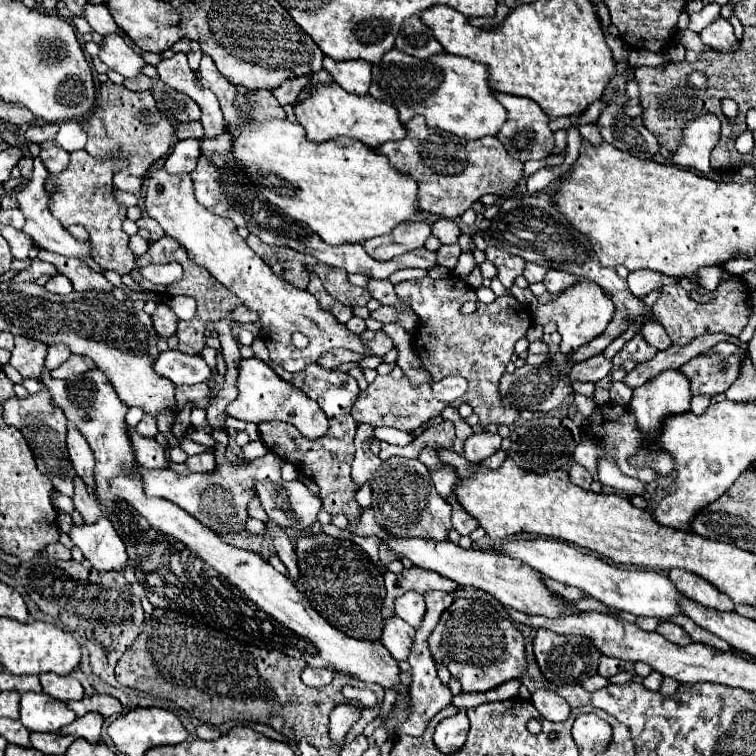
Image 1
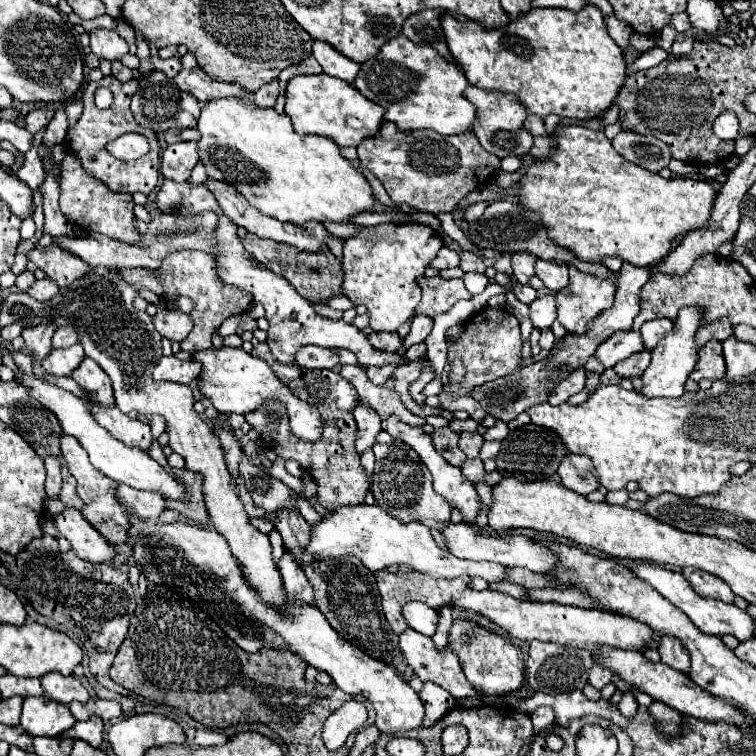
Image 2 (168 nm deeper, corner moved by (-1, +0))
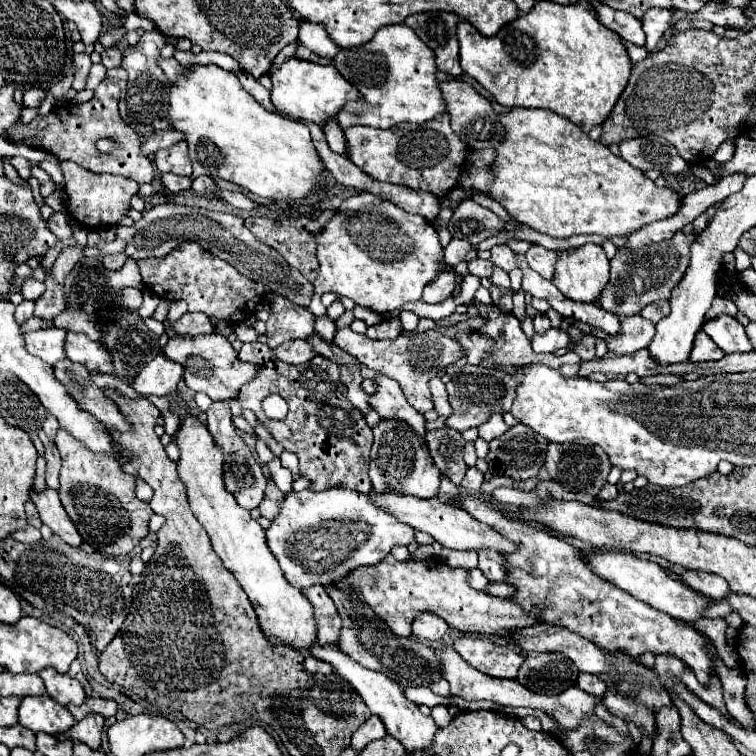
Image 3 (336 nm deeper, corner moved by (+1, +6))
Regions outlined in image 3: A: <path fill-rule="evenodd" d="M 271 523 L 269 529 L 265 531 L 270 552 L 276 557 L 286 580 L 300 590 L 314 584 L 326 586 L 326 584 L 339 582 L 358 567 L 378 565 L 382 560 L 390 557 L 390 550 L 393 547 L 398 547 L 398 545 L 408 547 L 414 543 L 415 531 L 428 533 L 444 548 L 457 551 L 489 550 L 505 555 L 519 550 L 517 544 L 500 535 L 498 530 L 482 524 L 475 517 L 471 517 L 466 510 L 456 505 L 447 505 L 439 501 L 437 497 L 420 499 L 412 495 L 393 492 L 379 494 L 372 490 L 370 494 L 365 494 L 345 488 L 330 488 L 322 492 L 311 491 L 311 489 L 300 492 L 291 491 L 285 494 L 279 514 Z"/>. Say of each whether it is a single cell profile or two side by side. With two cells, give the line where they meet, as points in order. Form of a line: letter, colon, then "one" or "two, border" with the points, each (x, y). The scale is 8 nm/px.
A: two, border (369, 494), (368, 496), (372, 501), (409, 524), (415, 530)

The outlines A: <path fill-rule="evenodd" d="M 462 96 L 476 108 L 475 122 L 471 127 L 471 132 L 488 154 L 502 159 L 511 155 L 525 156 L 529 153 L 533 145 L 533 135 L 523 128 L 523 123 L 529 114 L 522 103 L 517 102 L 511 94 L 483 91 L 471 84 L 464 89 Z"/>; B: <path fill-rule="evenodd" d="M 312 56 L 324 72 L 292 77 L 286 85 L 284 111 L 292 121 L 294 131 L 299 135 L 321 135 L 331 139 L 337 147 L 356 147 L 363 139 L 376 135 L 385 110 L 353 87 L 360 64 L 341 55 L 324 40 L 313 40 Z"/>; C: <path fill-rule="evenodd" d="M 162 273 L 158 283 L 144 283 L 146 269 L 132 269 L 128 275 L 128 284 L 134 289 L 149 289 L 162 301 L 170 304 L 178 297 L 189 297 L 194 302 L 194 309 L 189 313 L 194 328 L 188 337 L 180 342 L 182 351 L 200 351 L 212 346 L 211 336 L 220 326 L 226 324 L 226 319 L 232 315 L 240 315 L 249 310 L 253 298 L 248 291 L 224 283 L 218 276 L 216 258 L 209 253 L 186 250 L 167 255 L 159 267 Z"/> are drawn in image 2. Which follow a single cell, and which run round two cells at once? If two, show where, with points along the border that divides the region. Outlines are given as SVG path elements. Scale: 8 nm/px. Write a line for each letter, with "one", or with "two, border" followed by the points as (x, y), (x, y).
A: one
B: two, border (323, 72), (338, 78), (352, 84)
C: one

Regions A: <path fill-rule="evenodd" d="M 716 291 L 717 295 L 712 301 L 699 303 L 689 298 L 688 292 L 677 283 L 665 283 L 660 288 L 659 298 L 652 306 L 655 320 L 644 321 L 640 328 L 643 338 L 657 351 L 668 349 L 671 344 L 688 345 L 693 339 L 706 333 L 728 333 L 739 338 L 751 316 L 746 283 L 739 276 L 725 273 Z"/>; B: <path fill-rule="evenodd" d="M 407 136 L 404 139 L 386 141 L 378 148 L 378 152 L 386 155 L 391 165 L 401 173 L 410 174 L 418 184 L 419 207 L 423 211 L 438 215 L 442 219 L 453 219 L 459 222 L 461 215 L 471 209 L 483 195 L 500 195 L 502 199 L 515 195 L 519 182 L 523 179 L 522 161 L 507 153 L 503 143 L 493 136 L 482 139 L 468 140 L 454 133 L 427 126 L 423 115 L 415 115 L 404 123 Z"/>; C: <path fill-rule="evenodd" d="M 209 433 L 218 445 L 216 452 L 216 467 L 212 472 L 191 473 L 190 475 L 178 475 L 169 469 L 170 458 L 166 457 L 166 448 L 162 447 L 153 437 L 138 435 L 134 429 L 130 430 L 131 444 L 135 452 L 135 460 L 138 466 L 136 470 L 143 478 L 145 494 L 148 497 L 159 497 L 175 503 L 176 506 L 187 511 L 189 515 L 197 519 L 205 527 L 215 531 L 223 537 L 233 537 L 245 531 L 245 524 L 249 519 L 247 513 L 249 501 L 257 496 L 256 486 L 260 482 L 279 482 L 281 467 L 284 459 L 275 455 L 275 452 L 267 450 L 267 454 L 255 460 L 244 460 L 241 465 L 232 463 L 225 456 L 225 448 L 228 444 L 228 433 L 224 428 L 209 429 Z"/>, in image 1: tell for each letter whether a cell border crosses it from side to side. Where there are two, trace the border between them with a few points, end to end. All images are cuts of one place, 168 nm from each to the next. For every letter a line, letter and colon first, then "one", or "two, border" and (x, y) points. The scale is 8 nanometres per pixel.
A: two, border (655, 320), (662, 326), (672, 343)
B: one
C: two, border (138, 466), (140, 465), (149, 470), (168, 468)

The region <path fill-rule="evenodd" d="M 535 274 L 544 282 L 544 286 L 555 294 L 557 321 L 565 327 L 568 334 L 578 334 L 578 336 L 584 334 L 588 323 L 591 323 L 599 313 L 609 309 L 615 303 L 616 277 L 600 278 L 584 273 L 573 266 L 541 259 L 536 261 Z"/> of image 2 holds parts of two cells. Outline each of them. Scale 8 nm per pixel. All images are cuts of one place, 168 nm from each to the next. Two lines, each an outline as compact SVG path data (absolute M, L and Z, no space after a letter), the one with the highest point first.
M537 259L535 274L553 294L564 289L569 283L569 266Z
M569 266L568 285L555 293L557 321L565 327L568 334L578 334L578 336L584 334L588 323L615 303L616 289L616 277L600 278Z

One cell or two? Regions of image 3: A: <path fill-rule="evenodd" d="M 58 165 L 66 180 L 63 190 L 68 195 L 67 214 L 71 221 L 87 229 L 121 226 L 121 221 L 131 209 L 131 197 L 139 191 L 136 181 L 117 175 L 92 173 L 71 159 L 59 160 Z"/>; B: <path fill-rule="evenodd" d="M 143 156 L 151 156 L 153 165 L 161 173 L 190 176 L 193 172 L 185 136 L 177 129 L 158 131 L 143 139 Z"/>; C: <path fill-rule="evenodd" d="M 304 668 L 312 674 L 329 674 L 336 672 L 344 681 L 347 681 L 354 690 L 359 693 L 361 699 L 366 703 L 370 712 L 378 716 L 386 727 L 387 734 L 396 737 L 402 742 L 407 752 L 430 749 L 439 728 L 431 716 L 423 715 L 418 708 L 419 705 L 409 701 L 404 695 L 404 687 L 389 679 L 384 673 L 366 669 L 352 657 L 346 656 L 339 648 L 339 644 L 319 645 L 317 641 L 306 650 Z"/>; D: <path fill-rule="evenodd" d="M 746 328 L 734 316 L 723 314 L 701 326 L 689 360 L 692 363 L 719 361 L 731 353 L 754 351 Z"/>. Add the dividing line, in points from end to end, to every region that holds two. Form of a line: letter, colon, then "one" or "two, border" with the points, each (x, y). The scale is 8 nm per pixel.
A: one
B: two, border (184, 140), (182, 139), (169, 147), (159, 149), (152, 157)
C: two, border (306, 653), (325, 660), (333, 671)
D: two, border (701, 330), (713, 341), (725, 353)

